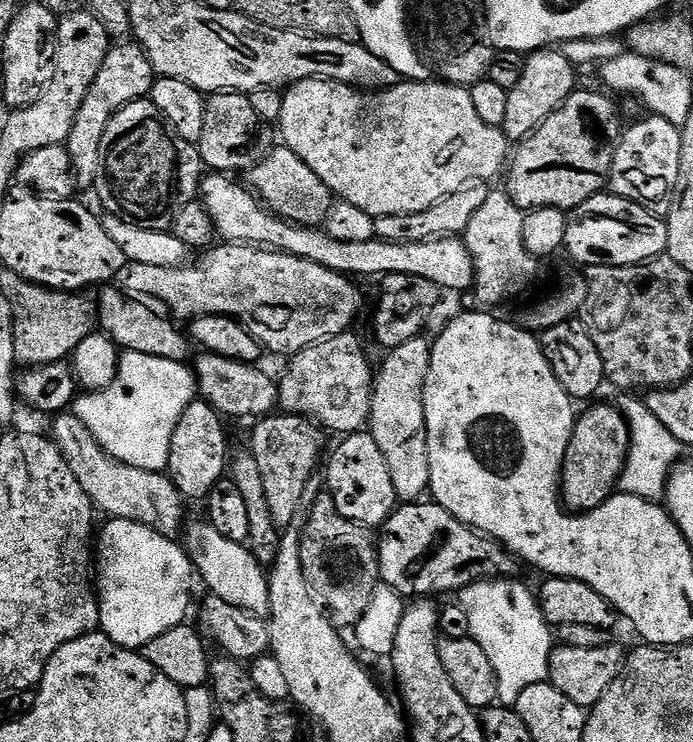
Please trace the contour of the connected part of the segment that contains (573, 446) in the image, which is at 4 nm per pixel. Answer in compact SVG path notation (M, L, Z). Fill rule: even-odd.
M593 403L576 417L570 442L560 467L560 502L569 513L592 512L617 491L630 450L628 420L619 407Z

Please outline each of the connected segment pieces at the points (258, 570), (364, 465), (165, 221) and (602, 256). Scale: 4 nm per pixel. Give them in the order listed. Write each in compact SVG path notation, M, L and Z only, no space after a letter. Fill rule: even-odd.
M207 522L201 524L189 523L187 551L194 561L195 571L204 579L207 591L213 596L222 598L222 602L230 602L230 606L238 606L238 610L246 610L257 614L267 613L268 610L268 577L265 565L254 558L247 544L230 542L230 538L222 538L218 530Z
M371 431L354 432L345 435L341 440L344 441L333 450L332 457L329 460L327 457L326 460L328 469L322 475L326 494L334 502L334 506L338 506L338 514L342 514L342 518L350 518L350 522L369 530L379 529L398 507L394 484L390 482L390 470L386 467L386 458L382 458L382 450L378 450L378 442L374 442Z
M151 99L130 102L122 106L122 110L114 114L114 118L110 118L110 126L106 126L106 134L102 134L102 154L94 185L94 193L96 192L107 215L122 218L134 226L142 226L142 230L169 231L178 210L197 199L201 183L202 161L199 147L179 136L168 124L162 110L152 104Z
M601 194L571 209L564 248L583 266L609 264L621 268L627 264L644 264L667 253L668 225L643 204L635 204L621 196Z

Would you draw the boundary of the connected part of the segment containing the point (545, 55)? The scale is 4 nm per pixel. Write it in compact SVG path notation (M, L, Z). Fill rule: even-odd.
M555 47L537 48L525 59L522 79L515 84L514 90L508 92L506 98L506 122L504 135L509 141L519 142L525 140L554 110L558 110L566 103L573 92L577 91L576 84L577 65L571 64Z

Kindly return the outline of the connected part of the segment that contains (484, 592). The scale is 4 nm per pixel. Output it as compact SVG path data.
M516 578L475 580L458 594L462 610L470 620L470 637L486 650L498 678L499 703L515 706L526 686L543 684L548 678L550 654L554 647L553 629L544 620L537 597Z

